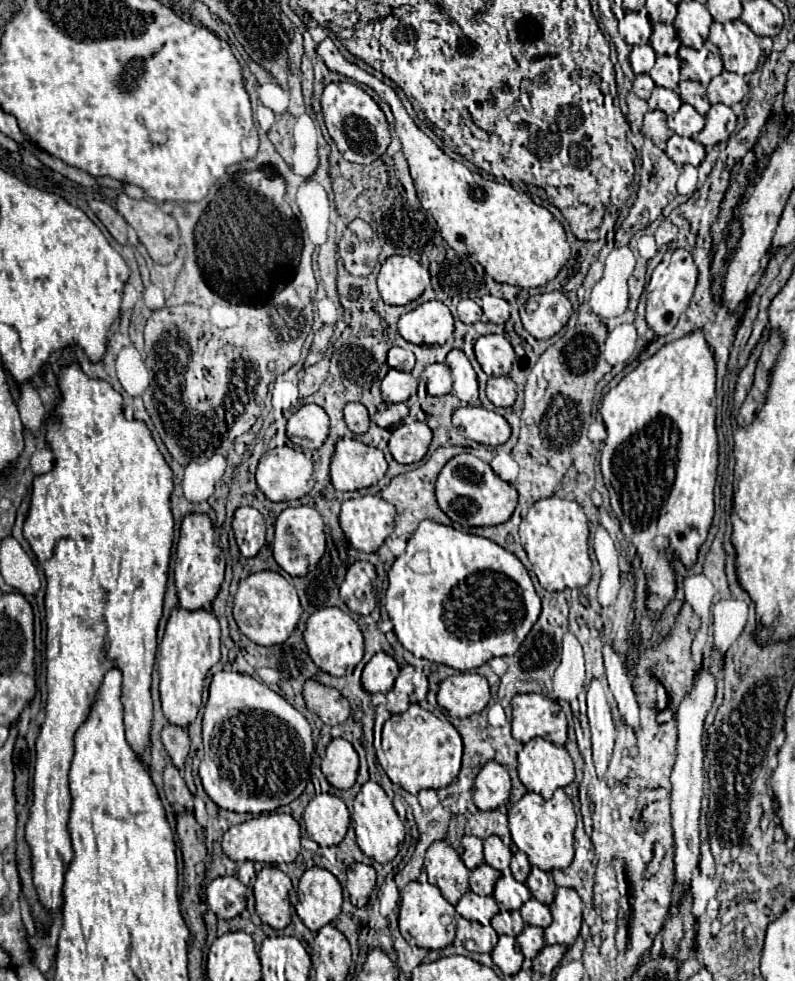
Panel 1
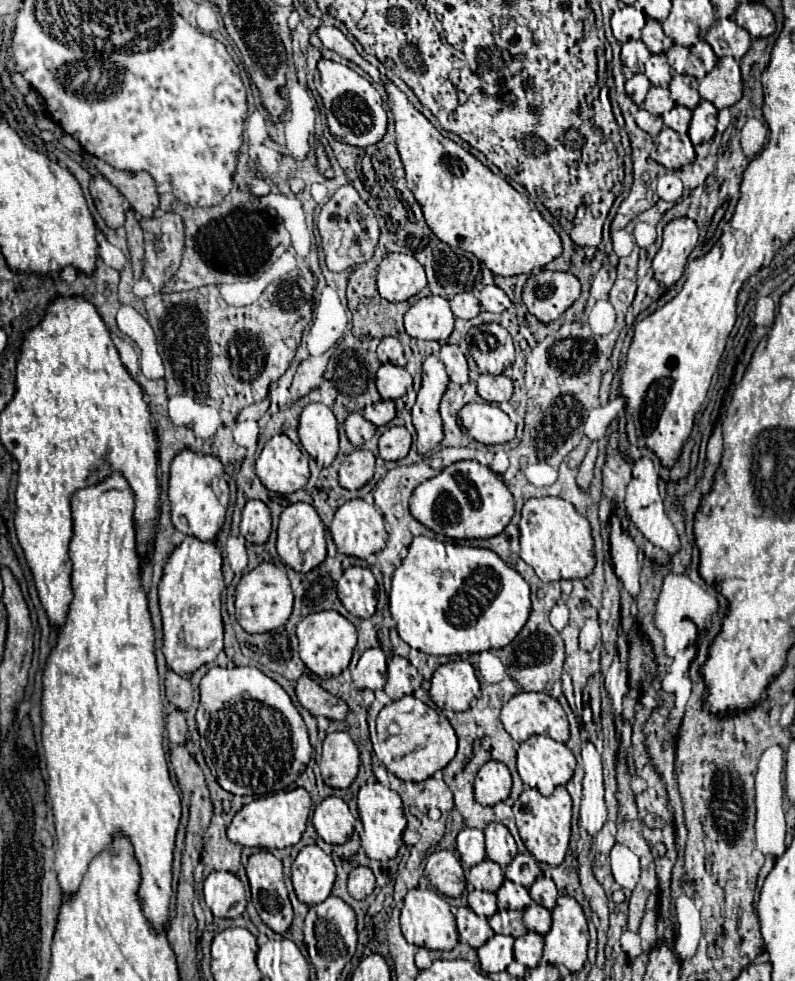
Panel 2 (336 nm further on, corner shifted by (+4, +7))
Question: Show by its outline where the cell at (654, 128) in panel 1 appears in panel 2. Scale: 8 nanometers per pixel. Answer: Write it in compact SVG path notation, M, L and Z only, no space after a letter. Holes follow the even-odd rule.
M640 109L640 111L636 113L636 125L638 125L642 131L650 133L654 139L658 137L660 129L664 127L664 123L662 123L662 117L658 117L658 115L652 115L652 113L648 113L646 109Z

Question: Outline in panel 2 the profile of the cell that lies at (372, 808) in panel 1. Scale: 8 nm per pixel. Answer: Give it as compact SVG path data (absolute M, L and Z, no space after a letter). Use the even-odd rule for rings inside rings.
M364 783L358 793L358 813L360 821L364 825L364 837L362 837L362 849L370 859L388 861L396 857L400 845L402 845L402 833L406 829L406 815L402 811L402 799L396 791L374 783Z

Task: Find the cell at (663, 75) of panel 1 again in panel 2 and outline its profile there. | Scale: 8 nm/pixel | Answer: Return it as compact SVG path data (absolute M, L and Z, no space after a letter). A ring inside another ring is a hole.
M658 53L652 55L646 63L646 77L650 79L652 85L660 85L660 87L668 87L670 79L672 79L672 69L666 63L666 55Z

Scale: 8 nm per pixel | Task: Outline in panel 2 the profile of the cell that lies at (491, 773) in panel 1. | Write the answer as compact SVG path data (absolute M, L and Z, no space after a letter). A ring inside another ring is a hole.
M488 761L476 775L474 781L474 795L478 803L494 805L498 801L506 801L510 795L512 777L504 763Z

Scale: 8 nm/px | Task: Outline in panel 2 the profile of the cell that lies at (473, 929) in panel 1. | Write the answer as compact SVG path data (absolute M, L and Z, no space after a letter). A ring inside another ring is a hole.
M460 907L456 911L456 923L458 923L460 939L466 941L474 949L478 949L480 945L484 945L494 935L488 919L478 917L470 907Z

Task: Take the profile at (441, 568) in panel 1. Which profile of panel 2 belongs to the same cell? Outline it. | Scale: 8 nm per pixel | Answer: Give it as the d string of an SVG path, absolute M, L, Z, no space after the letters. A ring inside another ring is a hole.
M414 537L410 547L408 547L408 555L402 561L400 567L396 567L394 575L392 575L392 589L390 589L390 613L396 621L396 631L398 635L412 647L418 651L424 651L428 655L462 655L462 653L480 653L486 649L502 649L506 647L524 627L524 623L528 621L530 615L530 585L524 581L524 577L510 565L506 565L494 551L490 549L482 549L482 547L470 547L470 545L460 545L460 543L446 543L446 541L438 541L438 539L430 539L430 537Z

